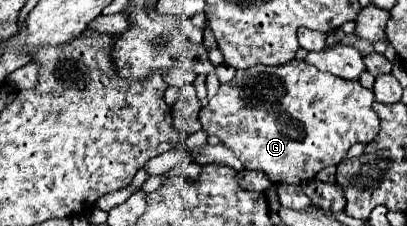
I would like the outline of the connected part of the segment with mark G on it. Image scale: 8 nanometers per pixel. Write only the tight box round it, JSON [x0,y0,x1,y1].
[200,61,380,185]

